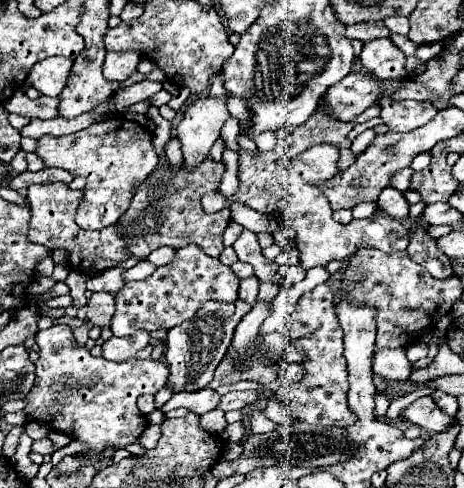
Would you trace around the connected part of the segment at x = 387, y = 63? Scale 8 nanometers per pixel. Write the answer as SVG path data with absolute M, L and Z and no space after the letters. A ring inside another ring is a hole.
M374 39L364 43L360 63L378 79L402 81L406 77L406 55L390 39Z

